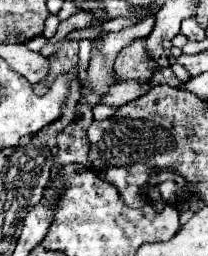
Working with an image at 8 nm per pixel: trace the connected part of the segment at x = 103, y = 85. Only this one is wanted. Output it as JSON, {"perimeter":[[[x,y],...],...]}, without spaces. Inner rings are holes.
{"perimeter":[[[146,16],[138,24],[132,24],[120,32],[108,32],[102,38],[92,40],[92,58],[88,66],[88,82],[80,86],[82,102],[90,108],[98,106],[100,100],[108,94],[110,86],[114,84],[114,60],[118,52],[132,44],[134,40],[146,38],[154,28],[154,18]]]}

